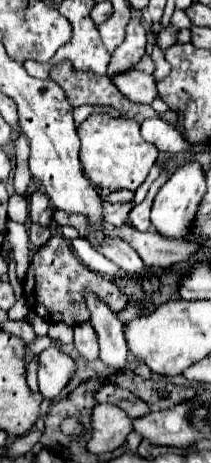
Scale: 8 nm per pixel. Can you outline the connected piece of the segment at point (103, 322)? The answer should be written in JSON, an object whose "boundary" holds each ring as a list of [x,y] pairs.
{"boundary":[[[84,290],[84,302],[90,312],[90,324],[94,326],[100,342],[100,360],[110,370],[128,368],[128,348],[124,338],[124,324],[116,312],[92,290]]]}

